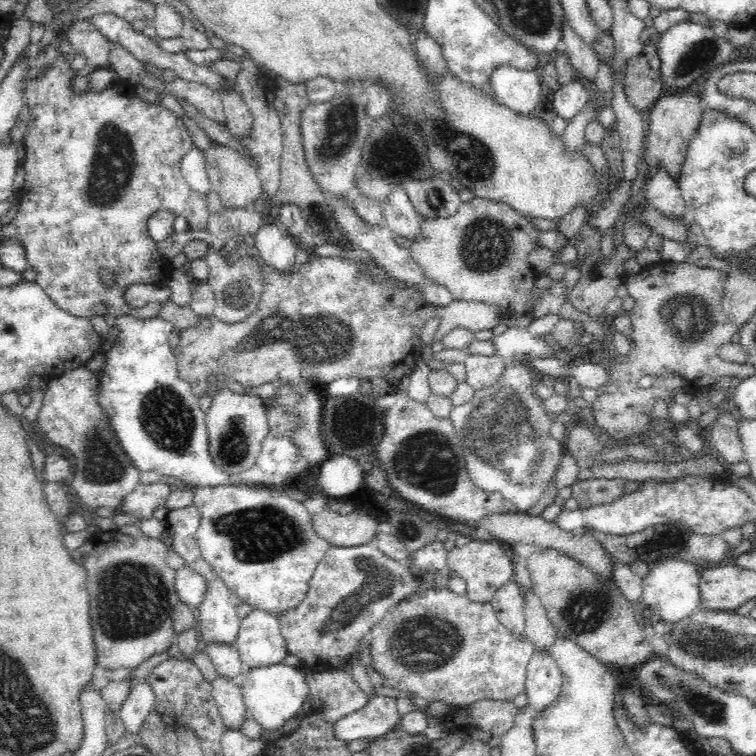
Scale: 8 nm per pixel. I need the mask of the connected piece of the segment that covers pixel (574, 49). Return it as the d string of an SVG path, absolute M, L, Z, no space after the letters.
M564 22L561 26L562 40L558 49L569 55L572 66L578 71L577 78L593 85L600 66L600 60L594 49L575 34L572 26Z

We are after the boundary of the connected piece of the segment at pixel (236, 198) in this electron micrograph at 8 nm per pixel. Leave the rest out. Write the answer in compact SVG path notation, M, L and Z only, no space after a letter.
M210 145L204 151L206 155L206 172L210 179L211 190L220 197L226 208L246 208L262 194L263 186L257 169L250 160L226 145Z

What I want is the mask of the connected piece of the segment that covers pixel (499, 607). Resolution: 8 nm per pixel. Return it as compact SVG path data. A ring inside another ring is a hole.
M515 579L498 588L490 603L496 611L497 619L510 634L525 635L524 595L521 585Z

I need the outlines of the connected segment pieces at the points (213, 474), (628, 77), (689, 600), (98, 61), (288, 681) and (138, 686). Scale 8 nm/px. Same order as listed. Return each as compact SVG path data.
M123 315L115 317L119 335L113 347L106 352L106 366L100 371L100 389L97 396L99 408L109 418L109 426L127 458L140 472L158 472L172 476L179 484L192 487L247 486L240 476L235 476L216 467L208 450L208 427L206 413L200 408L199 396L191 385L179 376L175 352L168 343L168 336L176 326L162 318L134 319Z
M643 54L626 60L622 84L629 103L641 111L650 110L664 95L658 72L652 70L648 58Z
M670 558L659 563L652 563L649 573L642 579L641 602L644 607L656 607L660 618L670 624L680 622L682 618L700 611L700 579L701 568L681 558Z
M75 20L66 31L68 51L72 53L72 57L82 54L86 58L86 72L92 72L96 68L108 68L111 44L97 28L94 28L91 20Z
M282 663L250 669L241 680L241 691L248 715L268 732L280 729L300 712L302 703L310 696L303 670L305 667Z
M142 680L132 684L129 695L120 706L119 716L124 724L126 733L138 734L146 721L148 714L153 711L156 693L150 683Z

